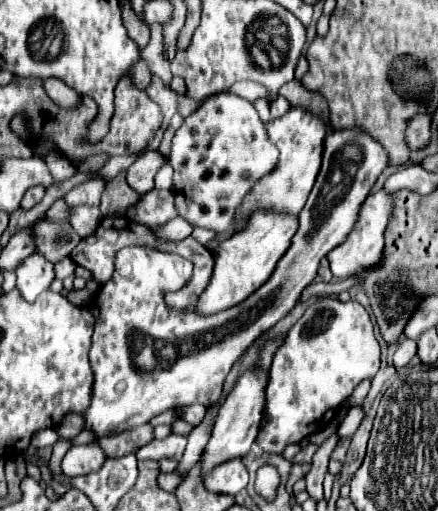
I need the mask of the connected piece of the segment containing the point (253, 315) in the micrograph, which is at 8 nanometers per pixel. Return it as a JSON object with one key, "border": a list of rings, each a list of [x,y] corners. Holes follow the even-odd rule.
{"border":[[[362,127],[340,129],[340,131],[330,133],[326,137],[326,143],[324,143],[322,169],[318,173],[318,179],[314,183],[314,189],[312,189],[304,209],[300,211],[300,229],[296,231],[292,245],[286,251],[286,257],[282,257],[278,261],[278,265],[276,265],[272,277],[266,281],[266,285],[262,285],[256,293],[252,293],[252,297],[248,297],[240,305],[226,309],[224,313],[188,315],[188,319],[184,319],[182,313],[170,311],[166,307],[164,293],[178,291],[178,289],[182,289],[182,285],[186,285],[186,281],[190,281],[192,265],[184,257],[174,255],[174,253],[162,253],[158,249],[152,251],[148,247],[120,249],[116,253],[116,259],[114,259],[114,273],[112,273],[110,281],[100,287],[98,295],[92,301],[92,309],[96,311],[96,315],[94,315],[96,325],[94,325],[94,335],[92,335],[90,365],[92,365],[92,371],[96,375],[96,381],[94,381],[94,391],[92,391],[92,405],[84,415],[86,429],[96,431],[96,437],[112,435],[112,433],[120,433],[124,429],[130,429],[132,425],[134,427],[144,425],[152,417],[156,417],[172,407],[192,405],[192,403],[202,403],[202,405],[210,407],[210,403],[218,401],[218,397],[222,395],[224,381],[226,381],[230,369],[234,367],[234,363],[244,355],[244,351],[256,339],[260,339],[264,333],[268,333],[282,317],[286,317],[290,313],[290,309],[298,303],[304,287],[308,287],[314,281],[316,271],[320,267],[320,259],[324,259],[330,253],[330,249],[334,249],[346,241],[348,233],[354,229],[354,223],[358,221],[358,213],[360,213],[362,203],[366,201],[370,189],[374,187],[376,179],[386,169],[386,165],[388,165],[386,149],[382,149],[382,145],[378,141],[374,141],[374,137],[370,137],[370,133],[366,133]],[[134,333],[162,339],[166,343],[178,343],[182,339],[198,341],[206,333],[210,333],[210,337],[208,337],[208,347],[196,347],[194,353],[180,355],[168,369],[156,367],[152,371],[142,371],[142,369],[136,369],[132,355],[130,355],[130,343],[132,343],[130,337]]]}

